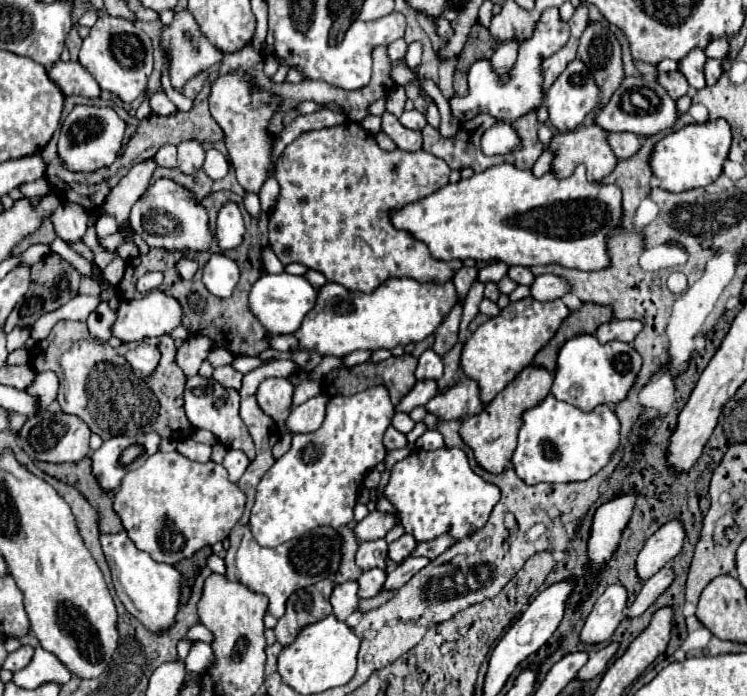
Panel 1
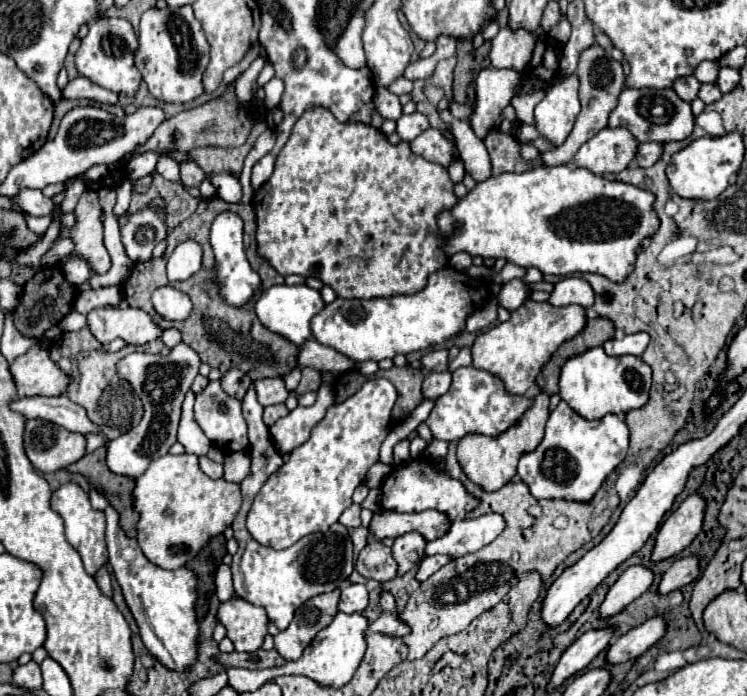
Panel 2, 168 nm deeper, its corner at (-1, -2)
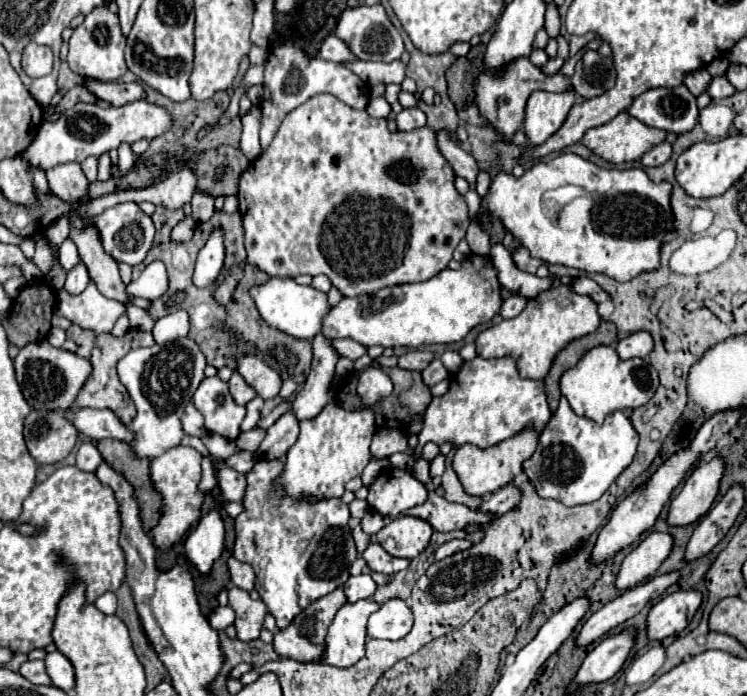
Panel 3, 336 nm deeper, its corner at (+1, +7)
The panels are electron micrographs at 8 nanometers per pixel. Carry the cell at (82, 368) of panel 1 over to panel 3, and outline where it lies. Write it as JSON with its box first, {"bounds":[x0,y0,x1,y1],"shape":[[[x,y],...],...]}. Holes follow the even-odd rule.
{"bounds":[76,329,154,423],"shape":[[[130,329],[124,337],[106,337],[106,343],[102,345],[96,345],[92,349],[92,355],[90,355],[90,363],[92,363],[92,373],[90,377],[86,379],[86,383],[82,385],[78,397],[76,397],[76,405],[78,407],[92,407],[92,409],[110,409],[116,413],[116,417],[122,421],[122,423],[130,423],[136,415],[136,409],[134,409],[134,403],[130,399],[130,393],[126,391],[126,387],[120,383],[118,375],[116,375],[116,363],[118,359],[130,351],[136,343],[134,339],[148,339],[148,345],[154,345],[154,339],[150,333],[144,333],[144,331],[136,331],[136,329]]]}

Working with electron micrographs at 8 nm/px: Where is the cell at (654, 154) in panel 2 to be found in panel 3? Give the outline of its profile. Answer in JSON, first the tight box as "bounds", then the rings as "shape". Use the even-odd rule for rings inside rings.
{"bounds":[640,139,672,167],"shape":[[[666,139],[666,141],[662,141],[662,143],[654,145],[654,147],[652,147],[648,153],[644,153],[644,157],[642,157],[640,161],[642,161],[646,167],[662,165],[664,161],[668,161],[670,153],[672,153],[672,143]]]}

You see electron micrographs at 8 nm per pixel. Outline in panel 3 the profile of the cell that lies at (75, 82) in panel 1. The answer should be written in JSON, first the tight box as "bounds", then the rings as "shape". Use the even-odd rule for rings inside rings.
{"bounds":[84,79,144,105],"shape":[[[84,79],[84,87],[96,97],[110,101],[112,105],[124,105],[130,101],[144,99],[144,89],[138,83],[122,83],[122,81],[98,81]]]}

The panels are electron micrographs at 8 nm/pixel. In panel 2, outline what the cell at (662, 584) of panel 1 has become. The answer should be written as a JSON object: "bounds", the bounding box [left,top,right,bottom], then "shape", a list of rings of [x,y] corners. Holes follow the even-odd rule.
{"bounds":[658,556,700,594],"shape":[[[700,556],[680,558],[662,576],[658,592],[660,594],[668,594],[672,590],[680,590],[682,586],[694,582],[698,578],[698,574],[700,574]]]}

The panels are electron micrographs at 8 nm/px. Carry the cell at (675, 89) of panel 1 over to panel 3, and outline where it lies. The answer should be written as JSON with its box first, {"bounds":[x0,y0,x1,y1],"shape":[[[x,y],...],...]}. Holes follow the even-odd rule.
{"bounds":[684,69,712,97],"shape":[[[700,69],[700,71],[692,71],[692,73],[688,73],[688,75],[684,77],[684,85],[688,87],[688,91],[690,91],[692,95],[698,97],[700,93],[706,91],[710,79],[712,79],[712,77],[708,75],[708,71],[706,71],[706,69]]]}

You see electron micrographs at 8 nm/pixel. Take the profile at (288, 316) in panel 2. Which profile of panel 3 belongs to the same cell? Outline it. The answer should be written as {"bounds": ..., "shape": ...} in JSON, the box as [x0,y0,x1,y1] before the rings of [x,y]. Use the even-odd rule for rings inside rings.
{"bounds":[250,277,330,341],"shape":[[[290,277],[270,279],[264,285],[252,287],[250,295],[258,307],[260,317],[270,327],[276,327],[278,331],[284,331],[296,339],[306,339],[306,341],[312,341],[320,333],[320,321],[330,309],[328,301],[326,301],[326,293],[314,289],[312,285],[298,285]]]}

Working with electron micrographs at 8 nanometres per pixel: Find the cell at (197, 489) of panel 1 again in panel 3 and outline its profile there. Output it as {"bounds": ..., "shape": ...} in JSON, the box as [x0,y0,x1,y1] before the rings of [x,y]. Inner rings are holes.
{"bounds":[148,445,208,551],"shape":[[[178,445],[178,447],[168,449],[160,457],[152,459],[150,463],[150,481],[154,489],[160,493],[164,505],[160,509],[158,525],[148,531],[148,537],[152,545],[160,551],[170,551],[172,545],[180,541],[188,533],[188,529],[202,517],[202,505],[208,493],[202,493],[198,489],[198,481],[202,479],[200,461],[202,461],[202,455],[196,449]]]}

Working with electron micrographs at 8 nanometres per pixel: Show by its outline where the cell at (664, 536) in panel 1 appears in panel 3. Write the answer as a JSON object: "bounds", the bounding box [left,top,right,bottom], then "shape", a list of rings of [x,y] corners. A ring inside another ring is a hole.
{"bounds":[668,457,724,527],"shape":[[[710,457],[706,463],[696,465],[696,469],[684,481],[682,491],[670,501],[668,509],[670,527],[692,525],[710,509],[718,495],[722,471],[724,463],[718,457]]]}

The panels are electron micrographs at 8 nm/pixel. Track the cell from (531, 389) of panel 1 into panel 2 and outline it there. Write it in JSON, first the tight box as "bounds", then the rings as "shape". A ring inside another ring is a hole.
{"bounds":[458,394,550,492],"shape":[[[538,394],[534,398],[534,406],[518,420],[516,426],[512,426],[504,434],[500,434],[496,438],[478,436],[478,434],[464,436],[458,442],[458,462],[462,466],[462,472],[474,484],[478,484],[480,488],[484,488],[486,492],[500,490],[504,484],[508,484],[516,476],[516,466],[518,466],[520,456],[526,454],[526,452],[534,452],[534,448],[538,448],[538,444],[542,442],[544,426],[546,426],[548,416],[550,416],[548,396],[546,394]]]}

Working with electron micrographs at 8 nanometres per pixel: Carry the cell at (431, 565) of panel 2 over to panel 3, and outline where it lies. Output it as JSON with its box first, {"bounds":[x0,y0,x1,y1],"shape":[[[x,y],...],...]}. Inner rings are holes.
{"bounds":[434,539,472,561],"shape":[[[452,539],[452,541],[448,541],[448,543],[444,543],[444,545],[440,545],[440,547],[436,549],[434,561],[442,561],[442,559],[446,559],[446,557],[458,553],[458,551],[468,549],[470,545],[472,545],[472,543],[470,543],[468,539]]]}

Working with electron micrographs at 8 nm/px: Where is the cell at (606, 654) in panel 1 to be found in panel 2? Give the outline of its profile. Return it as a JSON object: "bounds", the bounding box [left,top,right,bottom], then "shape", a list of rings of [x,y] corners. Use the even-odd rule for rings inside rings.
{"bounds":[608,616,666,664],"shape":[[[654,616],[644,624],[632,628],[624,636],[620,636],[616,642],[612,642],[608,648],[608,662],[618,664],[618,662],[638,658],[650,646],[660,642],[664,634],[666,634],[666,620],[662,616]]]}

